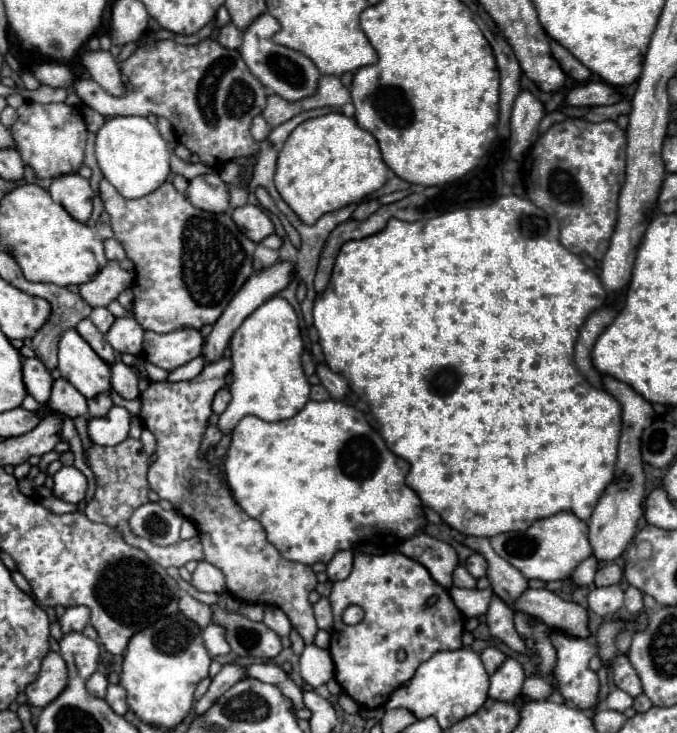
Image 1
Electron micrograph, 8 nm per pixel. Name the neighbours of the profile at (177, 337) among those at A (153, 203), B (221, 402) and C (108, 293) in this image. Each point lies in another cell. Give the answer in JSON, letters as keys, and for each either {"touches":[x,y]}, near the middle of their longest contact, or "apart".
{"A":{"touches":[173,330]},"B":"apart","C":"apart"}

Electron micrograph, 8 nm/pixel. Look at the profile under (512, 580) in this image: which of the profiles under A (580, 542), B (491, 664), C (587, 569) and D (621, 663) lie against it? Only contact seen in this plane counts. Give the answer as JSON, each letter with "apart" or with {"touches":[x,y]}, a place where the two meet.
{"A":{"touches":[506,560]},"B":"apart","C":"apart","D":"apart"}

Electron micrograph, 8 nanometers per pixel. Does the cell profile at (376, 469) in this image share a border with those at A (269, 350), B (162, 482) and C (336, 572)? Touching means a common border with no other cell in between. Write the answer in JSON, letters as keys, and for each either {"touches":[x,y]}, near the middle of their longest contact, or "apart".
{"A":{"touches":[270,421]},"B":{"touches":[258,521]},"C":{"touches":[338,551]}}

